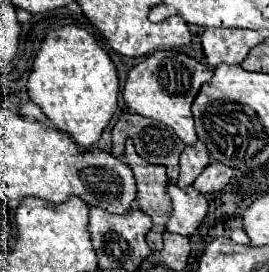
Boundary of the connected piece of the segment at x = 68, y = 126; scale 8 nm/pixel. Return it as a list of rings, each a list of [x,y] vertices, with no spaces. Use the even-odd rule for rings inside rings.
[[[69,23],[43,39],[27,79],[27,93],[59,131],[65,131],[77,145],[87,149],[99,141],[117,109],[119,79],[113,61],[99,47],[95,37]]]

